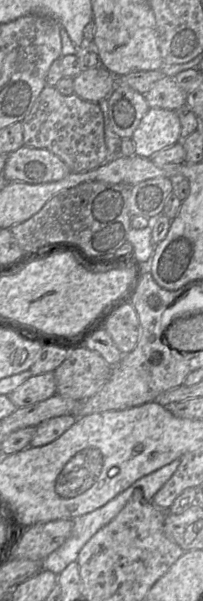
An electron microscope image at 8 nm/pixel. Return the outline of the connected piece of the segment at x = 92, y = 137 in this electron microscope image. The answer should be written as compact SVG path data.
M46 85L21 123L24 146L49 150L73 173L93 170L108 159L104 119L98 103L85 101L74 93L65 96L55 86Z

